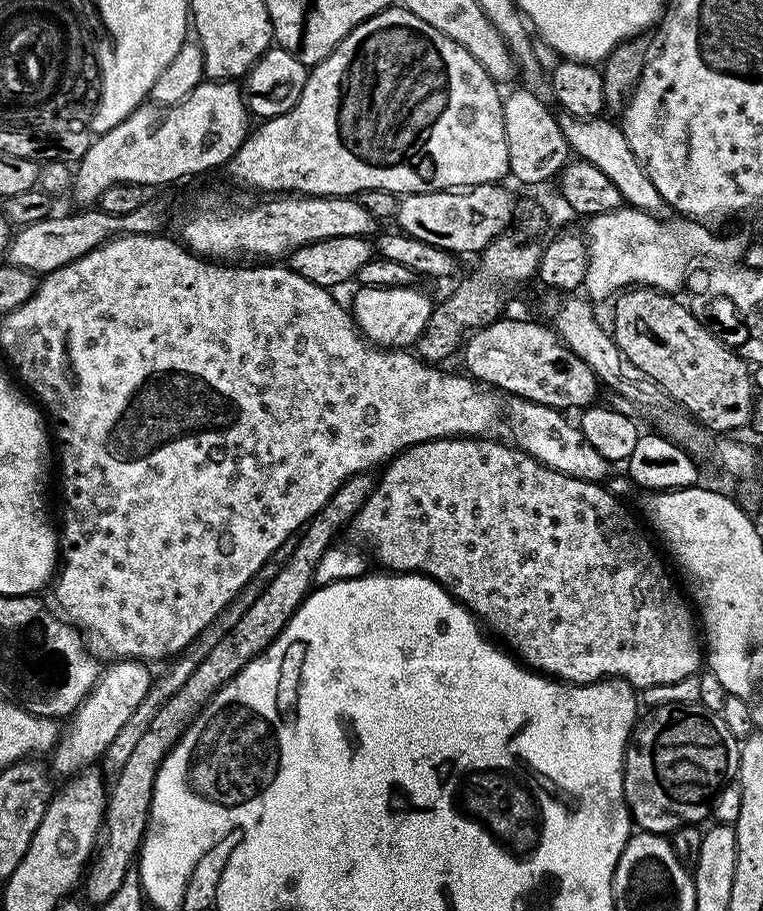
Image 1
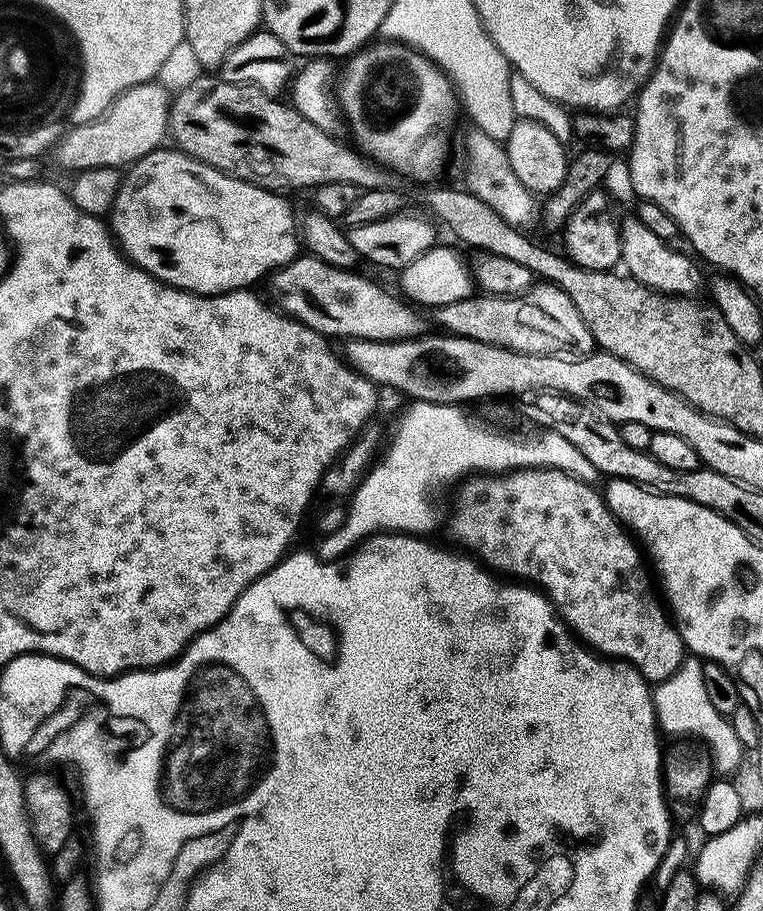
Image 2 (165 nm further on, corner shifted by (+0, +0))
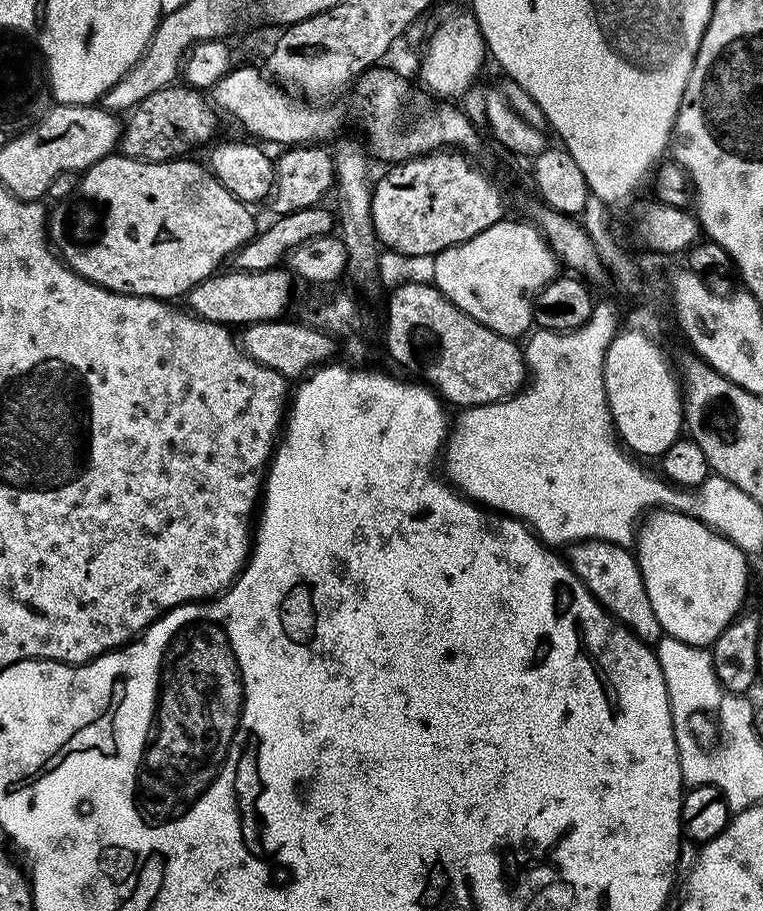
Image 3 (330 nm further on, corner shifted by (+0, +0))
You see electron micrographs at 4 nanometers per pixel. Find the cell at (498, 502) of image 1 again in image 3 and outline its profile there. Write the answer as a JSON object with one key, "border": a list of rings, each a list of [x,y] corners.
{"border":[[[582,540],[567,549],[566,559],[579,580],[588,587],[590,594],[594,594],[596,601],[614,620],[625,624],[642,641],[656,642],[661,639],[658,614],[654,614],[650,598],[646,598],[646,586],[642,582],[640,568],[636,565],[636,557],[631,551],[605,540]]]}

